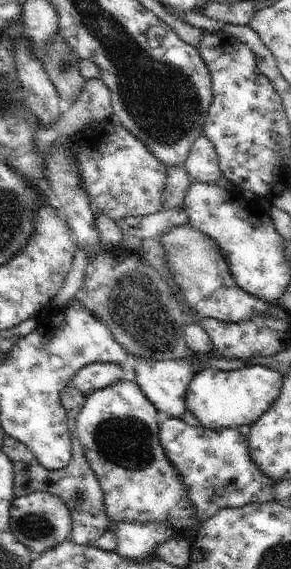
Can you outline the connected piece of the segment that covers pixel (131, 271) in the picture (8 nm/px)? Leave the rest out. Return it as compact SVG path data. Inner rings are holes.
M122 245L113 247L111 250L102 249L86 267L82 289L76 291L76 295L64 305L64 309L70 307L72 303L82 303L92 313L92 317L96 317L100 323L106 323L112 337L124 347L127 355L132 355L134 359L160 361L194 357L195 351L184 343L184 325L187 325L188 321L182 305L171 288L160 277L156 268L150 265L143 254L141 249L132 253Z

